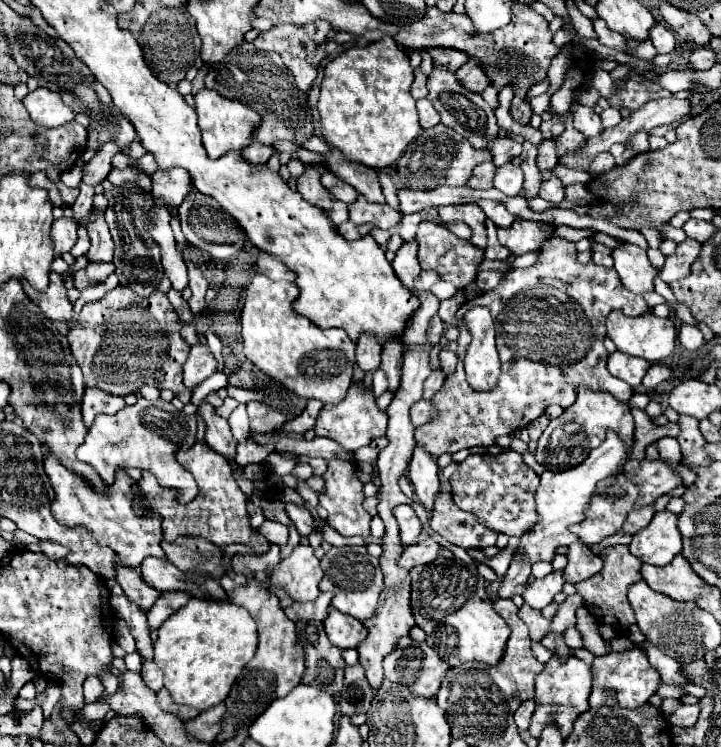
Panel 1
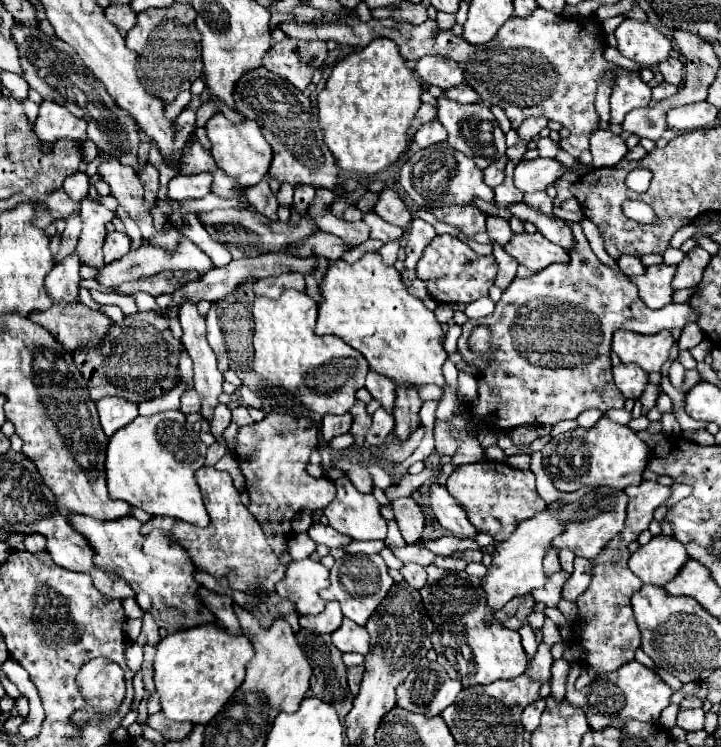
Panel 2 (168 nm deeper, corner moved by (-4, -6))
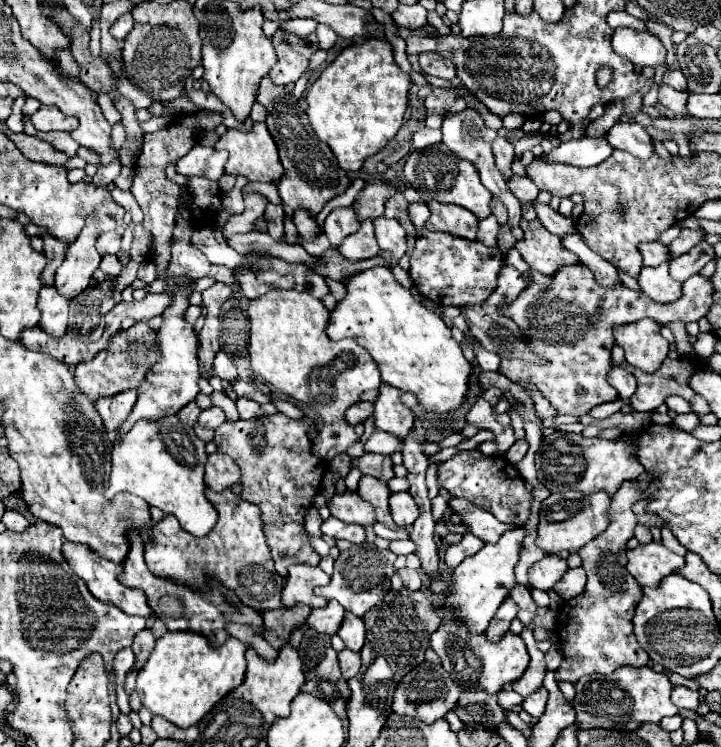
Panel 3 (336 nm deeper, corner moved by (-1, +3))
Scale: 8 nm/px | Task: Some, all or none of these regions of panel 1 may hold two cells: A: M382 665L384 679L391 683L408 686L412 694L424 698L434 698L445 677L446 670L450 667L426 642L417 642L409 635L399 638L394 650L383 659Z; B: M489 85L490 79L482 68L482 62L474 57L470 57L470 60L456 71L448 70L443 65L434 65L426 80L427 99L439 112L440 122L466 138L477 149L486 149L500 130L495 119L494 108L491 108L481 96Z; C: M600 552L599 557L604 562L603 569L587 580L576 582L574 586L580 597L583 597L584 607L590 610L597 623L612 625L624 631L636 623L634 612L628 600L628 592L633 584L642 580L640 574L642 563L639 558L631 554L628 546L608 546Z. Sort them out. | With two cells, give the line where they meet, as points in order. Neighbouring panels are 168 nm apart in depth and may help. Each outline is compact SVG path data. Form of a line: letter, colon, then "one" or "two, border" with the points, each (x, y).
A: one
B: two, border (456, 71), (455, 76), (464, 87), (472, 92), (480, 93)
C: one

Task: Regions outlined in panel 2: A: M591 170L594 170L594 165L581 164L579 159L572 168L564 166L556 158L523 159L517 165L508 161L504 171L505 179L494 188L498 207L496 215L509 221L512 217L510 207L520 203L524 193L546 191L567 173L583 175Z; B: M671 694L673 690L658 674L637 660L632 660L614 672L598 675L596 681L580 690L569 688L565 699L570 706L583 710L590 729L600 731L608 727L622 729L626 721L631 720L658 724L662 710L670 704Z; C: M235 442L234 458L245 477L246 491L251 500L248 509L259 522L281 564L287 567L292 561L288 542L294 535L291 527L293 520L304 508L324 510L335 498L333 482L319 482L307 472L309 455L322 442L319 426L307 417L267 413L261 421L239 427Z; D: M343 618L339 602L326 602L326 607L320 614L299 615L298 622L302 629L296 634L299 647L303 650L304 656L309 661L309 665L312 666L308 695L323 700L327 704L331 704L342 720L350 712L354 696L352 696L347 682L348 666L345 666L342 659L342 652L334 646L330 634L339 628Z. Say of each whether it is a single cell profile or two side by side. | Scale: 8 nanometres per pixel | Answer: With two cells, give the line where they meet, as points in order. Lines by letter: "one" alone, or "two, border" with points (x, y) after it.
A: two, border (516, 165), (513, 170), (513, 182), (524, 192)
B: one
C: one
D: two, border (302, 629), (316, 632), (329, 634)

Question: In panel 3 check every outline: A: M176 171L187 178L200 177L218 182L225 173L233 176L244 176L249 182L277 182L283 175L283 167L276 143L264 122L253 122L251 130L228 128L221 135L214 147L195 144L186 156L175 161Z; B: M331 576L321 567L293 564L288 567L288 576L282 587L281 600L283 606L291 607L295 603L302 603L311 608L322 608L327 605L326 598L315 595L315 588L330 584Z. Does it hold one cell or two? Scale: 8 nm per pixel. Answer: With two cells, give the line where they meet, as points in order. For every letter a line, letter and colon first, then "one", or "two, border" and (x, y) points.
A: two, border (212, 148), (224, 149), (227, 152), (228, 156), (224, 165), (225, 172)
B: one

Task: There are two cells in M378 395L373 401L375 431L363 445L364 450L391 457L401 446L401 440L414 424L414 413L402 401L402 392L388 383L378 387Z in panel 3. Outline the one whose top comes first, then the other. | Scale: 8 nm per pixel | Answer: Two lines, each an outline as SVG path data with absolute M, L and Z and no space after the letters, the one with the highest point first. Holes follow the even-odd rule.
M388 383L378 387L378 395L373 401L373 418L375 427L381 431L391 433L399 439L404 439L409 433L409 428L414 424L414 413L402 401L402 392Z
M377 428L363 445L367 452L387 455L387 457L391 457L398 446L401 446L401 439Z

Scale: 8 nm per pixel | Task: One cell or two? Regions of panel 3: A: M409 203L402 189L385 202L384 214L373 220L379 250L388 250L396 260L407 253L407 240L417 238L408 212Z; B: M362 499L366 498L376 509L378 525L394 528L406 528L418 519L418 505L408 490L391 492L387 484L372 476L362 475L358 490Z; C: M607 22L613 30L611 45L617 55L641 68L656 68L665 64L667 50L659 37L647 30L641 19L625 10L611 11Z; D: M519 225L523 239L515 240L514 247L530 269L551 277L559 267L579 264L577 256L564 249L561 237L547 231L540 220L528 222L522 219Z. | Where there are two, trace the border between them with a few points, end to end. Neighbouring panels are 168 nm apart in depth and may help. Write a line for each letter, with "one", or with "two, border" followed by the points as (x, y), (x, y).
A: two, border (382, 216), (394, 218), (409, 237)
B: two, border (391, 492), (388, 498), (389, 512), (397, 527)
C: two, border (613, 30), (617, 26), (622, 25), (646, 30)
D: one

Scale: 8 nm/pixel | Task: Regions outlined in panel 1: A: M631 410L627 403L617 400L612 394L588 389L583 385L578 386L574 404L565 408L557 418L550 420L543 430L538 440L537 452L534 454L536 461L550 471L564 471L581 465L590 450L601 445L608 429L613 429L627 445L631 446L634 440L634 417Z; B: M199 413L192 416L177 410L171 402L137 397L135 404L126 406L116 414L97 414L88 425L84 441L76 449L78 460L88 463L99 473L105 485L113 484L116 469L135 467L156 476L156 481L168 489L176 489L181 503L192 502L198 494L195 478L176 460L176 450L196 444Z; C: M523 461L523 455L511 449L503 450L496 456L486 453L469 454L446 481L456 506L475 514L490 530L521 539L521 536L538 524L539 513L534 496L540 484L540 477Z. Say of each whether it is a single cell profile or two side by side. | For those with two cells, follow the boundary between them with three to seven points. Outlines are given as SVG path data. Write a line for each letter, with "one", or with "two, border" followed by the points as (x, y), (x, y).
A: one
B: one
C: one

